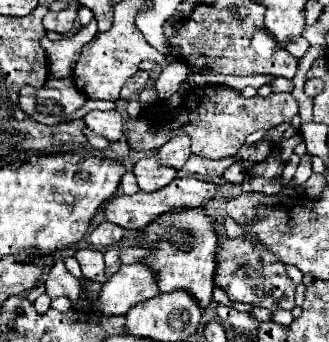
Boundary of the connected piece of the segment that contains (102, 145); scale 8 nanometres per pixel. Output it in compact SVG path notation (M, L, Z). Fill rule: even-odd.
M84 129L84 135L86 135L86 139L90 141L90 145L92 145L94 149L98 149L98 151L106 151L108 145L110 145L110 141L108 141L106 137L102 137L102 135L98 135L98 133L90 131L90 129Z

